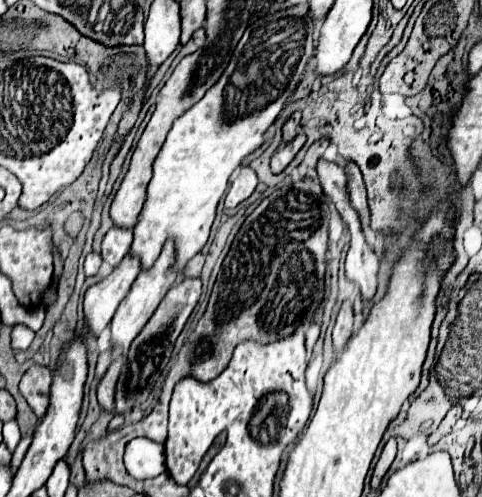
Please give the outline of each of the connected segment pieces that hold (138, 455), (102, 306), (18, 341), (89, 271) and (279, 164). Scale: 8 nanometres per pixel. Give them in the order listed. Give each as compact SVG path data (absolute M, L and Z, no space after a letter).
M133 439L125 448L125 467L135 479L149 479L165 473L165 447L151 439Z
M127 253L123 261L105 277L101 283L93 285L85 295L85 319L91 333L99 335L113 319L119 303L125 299L131 283L139 275L139 259Z
M13 327L11 347L13 347L15 351L23 351L23 349L27 349L27 347L31 345L33 337L35 337L35 333L31 333L31 331L25 329L25 327Z
M89 253L85 259L85 275L97 275L101 267L101 255L99 253Z
M297 135L291 143L281 145L281 147L275 151L275 155L271 157L271 171L273 171L273 173L281 173L281 171L295 159L295 155L297 155L299 149L303 147L303 143L305 143L305 135Z

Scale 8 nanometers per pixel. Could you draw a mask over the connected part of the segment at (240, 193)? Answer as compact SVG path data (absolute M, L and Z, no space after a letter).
M239 167L239 171L235 173L231 187L225 195L225 207L237 207L239 203L243 203L245 199L249 199L253 195L257 187L257 175L251 167Z

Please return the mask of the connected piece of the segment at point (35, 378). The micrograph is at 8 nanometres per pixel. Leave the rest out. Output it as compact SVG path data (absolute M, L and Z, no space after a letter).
M33 365L25 371L19 391L27 399L29 407L41 419L49 407L49 389L51 389L51 371L43 365Z

